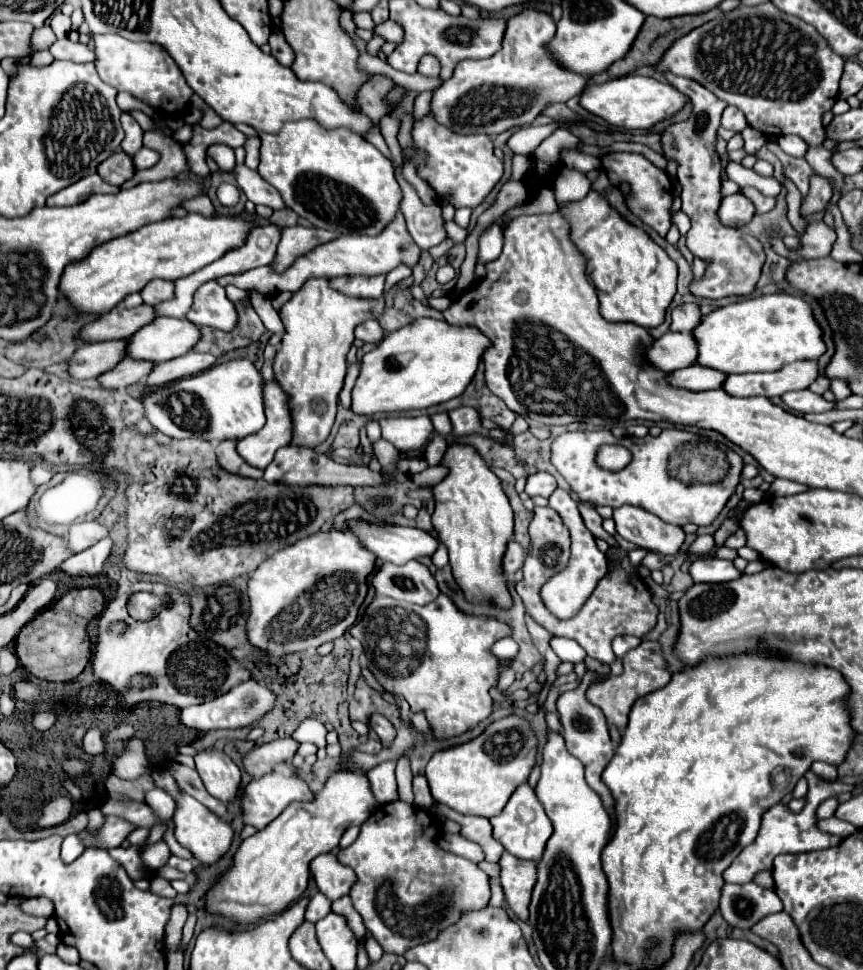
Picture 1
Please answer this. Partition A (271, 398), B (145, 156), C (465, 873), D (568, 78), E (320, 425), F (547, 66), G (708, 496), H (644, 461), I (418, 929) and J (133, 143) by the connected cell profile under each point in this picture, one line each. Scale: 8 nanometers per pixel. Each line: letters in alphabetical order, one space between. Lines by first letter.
A
B
C I
D F
E
G H
J

